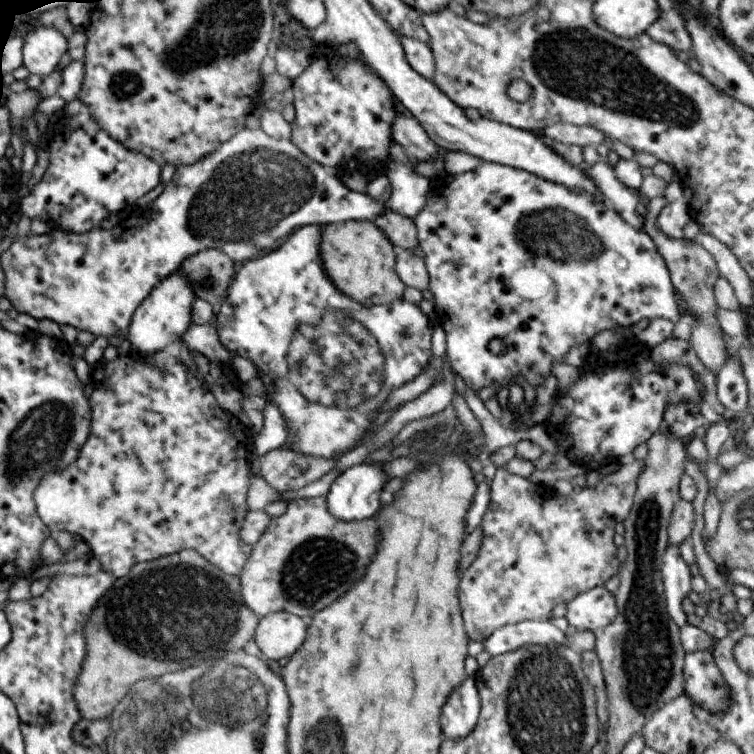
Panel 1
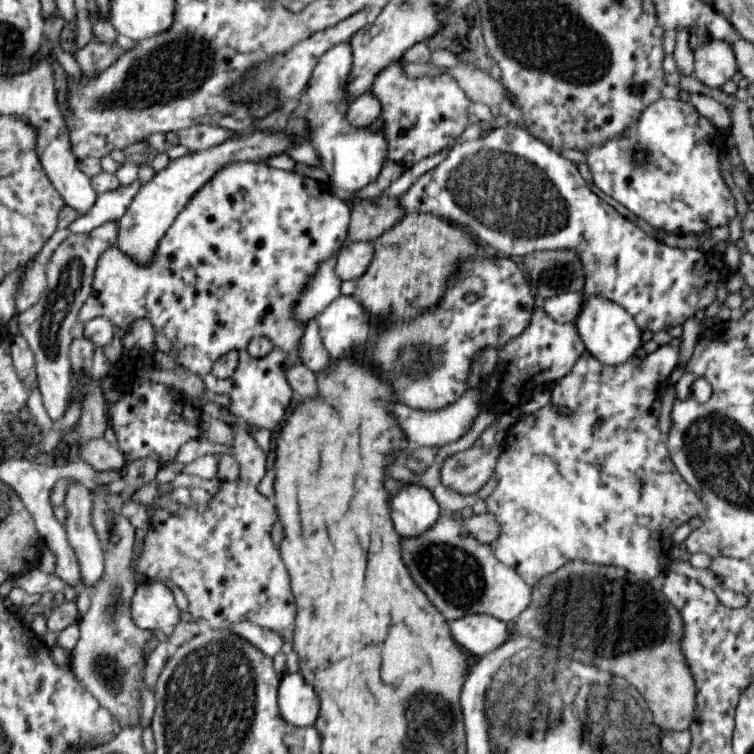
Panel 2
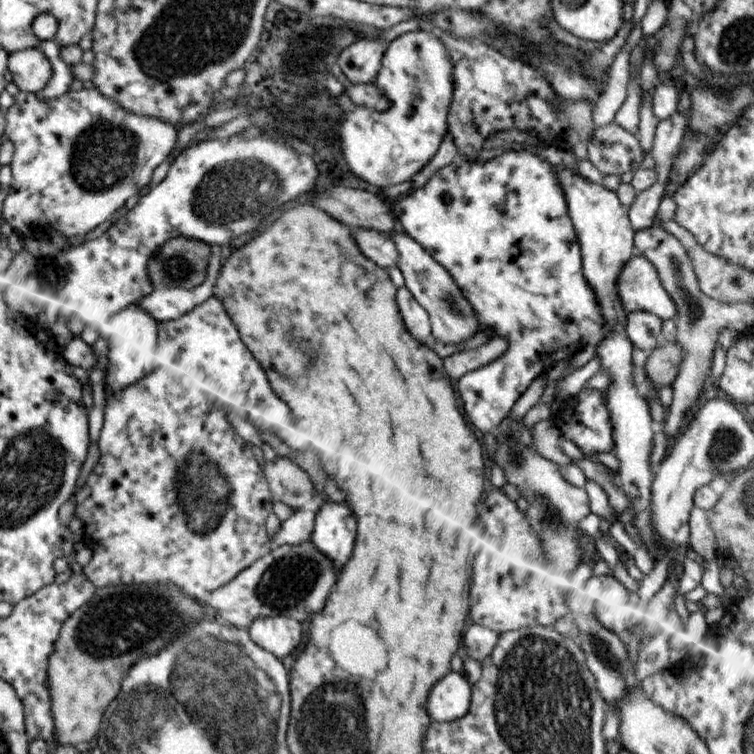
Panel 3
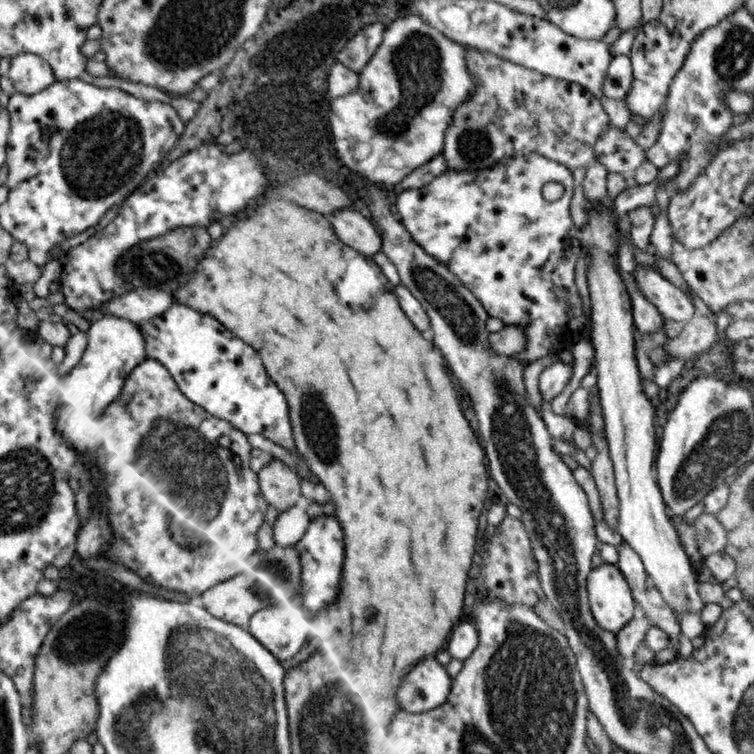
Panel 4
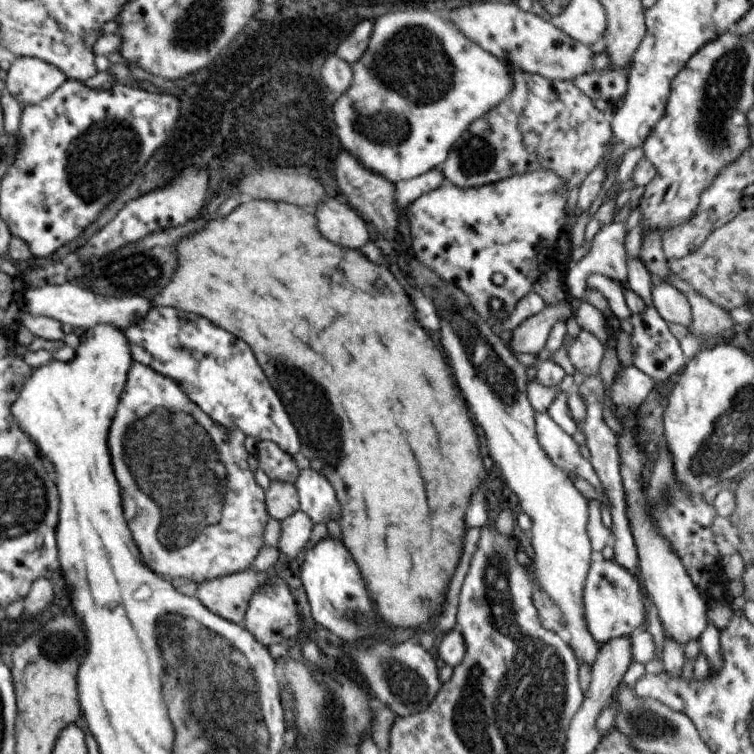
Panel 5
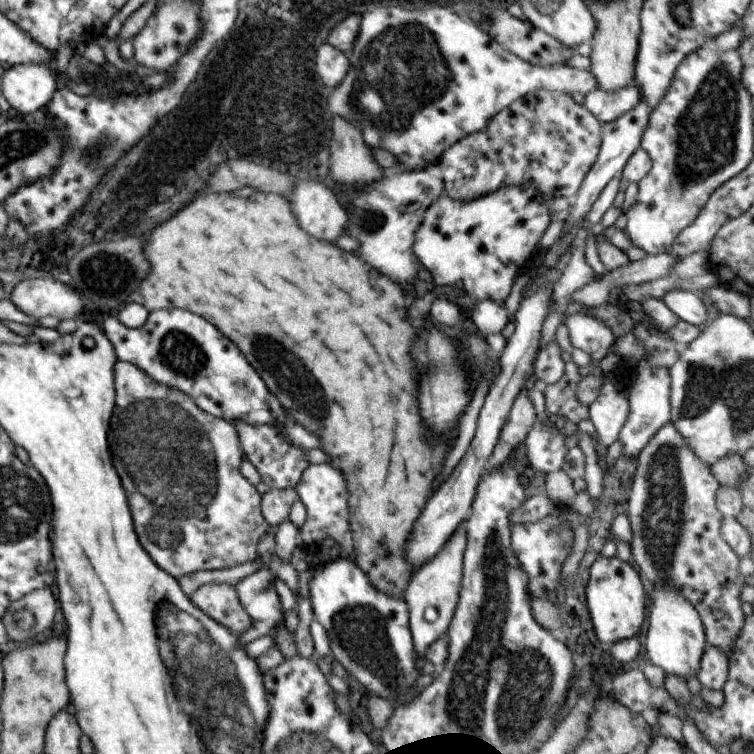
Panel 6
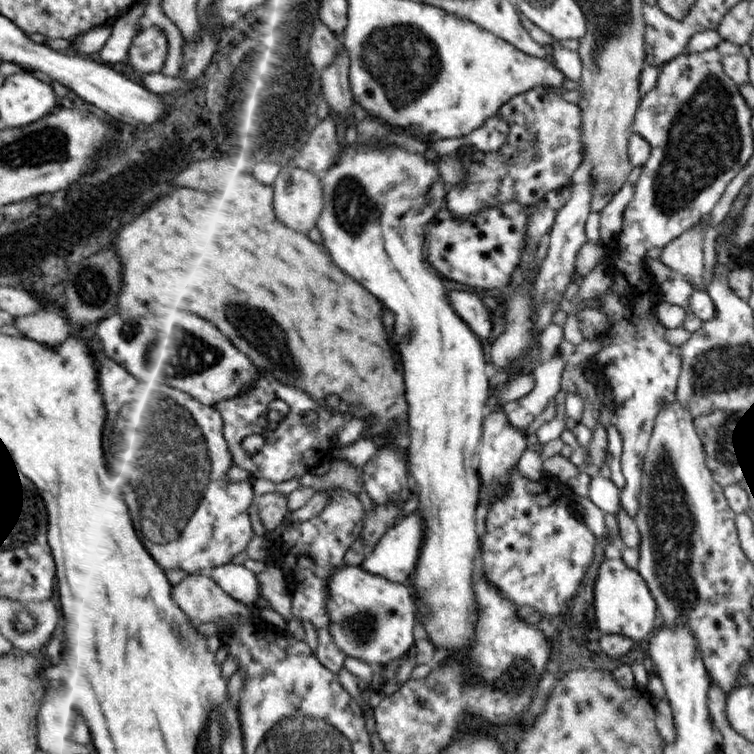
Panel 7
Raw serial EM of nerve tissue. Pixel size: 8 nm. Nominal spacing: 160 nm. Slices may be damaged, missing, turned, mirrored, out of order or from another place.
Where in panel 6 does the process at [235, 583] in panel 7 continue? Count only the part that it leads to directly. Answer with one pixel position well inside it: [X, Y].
[257, 595]

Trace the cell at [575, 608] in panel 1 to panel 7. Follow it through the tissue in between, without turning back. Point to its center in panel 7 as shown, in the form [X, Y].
[624, 605]

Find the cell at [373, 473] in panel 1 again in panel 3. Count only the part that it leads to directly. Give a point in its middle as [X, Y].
[335, 525]

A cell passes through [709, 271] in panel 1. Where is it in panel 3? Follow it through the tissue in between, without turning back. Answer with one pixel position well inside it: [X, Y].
[700, 320]

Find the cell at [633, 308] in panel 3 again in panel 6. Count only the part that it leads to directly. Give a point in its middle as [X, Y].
[688, 307]

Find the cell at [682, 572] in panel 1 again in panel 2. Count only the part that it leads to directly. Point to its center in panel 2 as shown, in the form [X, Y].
[81, 535]

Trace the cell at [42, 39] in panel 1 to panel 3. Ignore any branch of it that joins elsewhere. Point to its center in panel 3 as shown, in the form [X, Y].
[31, 70]

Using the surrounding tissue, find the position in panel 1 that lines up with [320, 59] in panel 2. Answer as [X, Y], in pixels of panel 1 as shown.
[433, 59]

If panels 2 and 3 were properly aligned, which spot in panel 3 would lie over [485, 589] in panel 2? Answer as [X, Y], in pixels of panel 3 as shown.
[273, 591]

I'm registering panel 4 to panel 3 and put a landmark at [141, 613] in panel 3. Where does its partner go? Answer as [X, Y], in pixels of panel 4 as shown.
[139, 615]

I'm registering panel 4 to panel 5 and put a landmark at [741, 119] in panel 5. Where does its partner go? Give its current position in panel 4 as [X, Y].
[738, 115]

